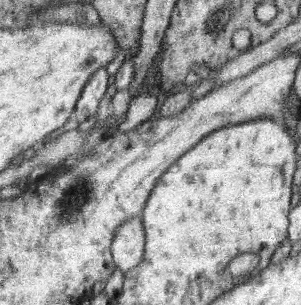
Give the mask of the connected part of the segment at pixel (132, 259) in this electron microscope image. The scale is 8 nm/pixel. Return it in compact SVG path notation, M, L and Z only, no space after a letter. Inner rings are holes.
M135 216L123 222L113 238L113 257L117 268L124 273L135 269L145 256L145 225L142 216Z

